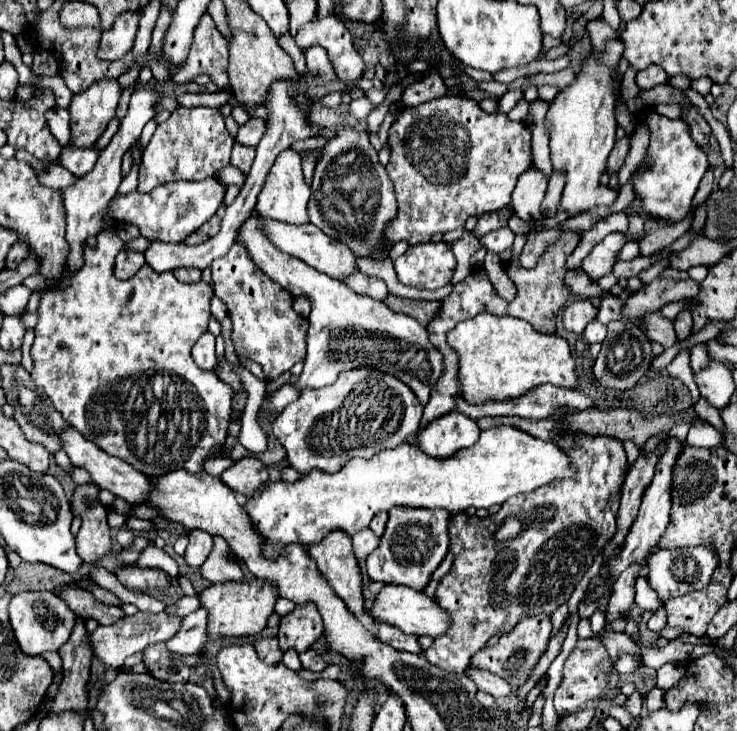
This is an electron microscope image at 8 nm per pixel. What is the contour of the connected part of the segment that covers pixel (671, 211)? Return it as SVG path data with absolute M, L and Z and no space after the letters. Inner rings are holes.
M653 111L643 113L641 119L651 129L651 145L647 149L647 157L653 161L653 167L639 169L633 175L637 199L641 201L641 207L647 213L677 223L687 215L687 209L691 207L691 199L699 187L699 181L703 179L705 171L709 169L707 153L691 139L691 135L687 133L685 121L667 119Z

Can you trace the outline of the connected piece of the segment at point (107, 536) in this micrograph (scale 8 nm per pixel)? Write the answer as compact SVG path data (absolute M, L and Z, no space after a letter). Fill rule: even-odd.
M83 485L75 489L73 495L73 515L81 517L81 529L77 533L77 553L79 557L95 565L101 561L101 557L111 555L113 551L113 539L111 539L111 527L107 525L107 511L97 501L99 487L97 485Z

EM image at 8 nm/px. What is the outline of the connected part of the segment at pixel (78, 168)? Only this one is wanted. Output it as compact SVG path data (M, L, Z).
M63 147L61 151L61 165L71 171L75 177L83 177L85 173L89 173L97 161L99 151L95 147L87 147L87 149L77 149L77 147Z

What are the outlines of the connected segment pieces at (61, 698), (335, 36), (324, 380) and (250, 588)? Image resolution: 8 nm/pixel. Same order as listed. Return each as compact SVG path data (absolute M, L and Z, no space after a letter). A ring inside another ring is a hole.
M77 617L73 633L69 641L59 649L59 655L63 659L63 681L59 685L59 693L55 697L51 713L59 713L63 709L83 711L89 699L87 681L93 661L89 631L83 617Z
M335 15L311 21L311 25L305 25L299 31L299 37L295 37L295 41L303 51L313 45L323 47L331 59L335 75L341 81L355 83L361 79L363 59L357 53L353 37L347 31L345 23L341 23Z
M249 217L235 239L239 245L243 245L253 263L269 275L273 281L277 281L283 289L293 293L295 297L305 297L311 301L311 313L309 313L309 335L307 335L307 363L303 367L299 385L283 385L279 391L269 395L269 421L275 421L275 417L281 413L281 409L295 401L299 397L299 391L307 387L325 387L333 385L333 381L339 377L343 369L353 367L375 367L385 373L391 373L393 377L401 379L405 385L411 387L415 397L427 405L431 389L439 381L443 373L443 355L429 343L427 331L423 325L419 325L413 317L407 317L403 313L391 311L385 303L373 301L371 297L363 297L355 291L351 291L341 281L335 281L317 269L309 267L301 259L295 259L293 255L283 253L275 245L271 245L269 237L263 231L263 225L259 217Z
M243 579L243 581L225 581L219 585L207 587L201 595L201 607L209 609L209 639L223 637L255 637L267 627L267 619L275 609L279 593L275 585L263 579Z

